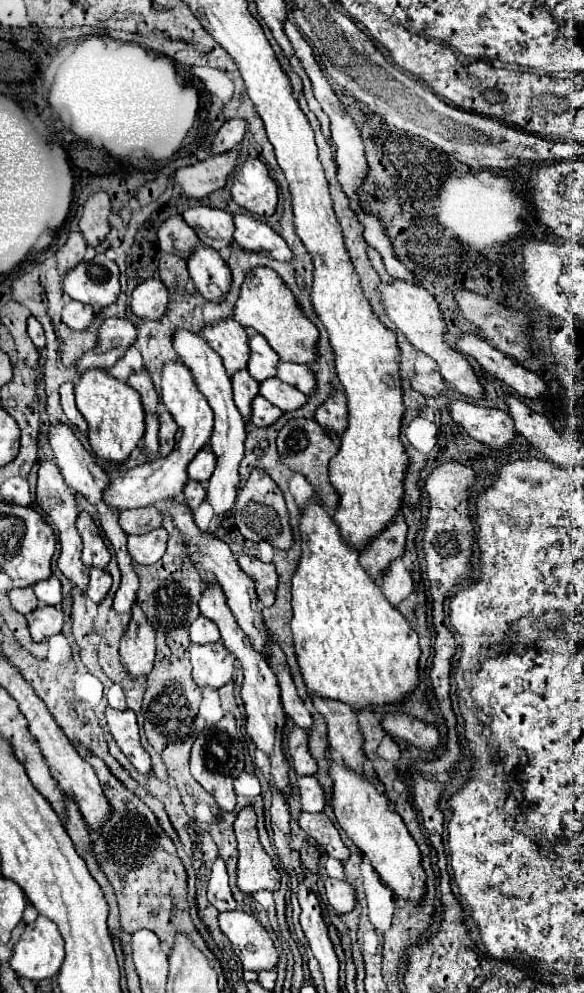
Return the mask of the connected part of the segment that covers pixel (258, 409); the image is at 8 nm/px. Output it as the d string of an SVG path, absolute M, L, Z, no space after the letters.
M261 395L255 397L255 401L253 401L253 415L251 415L251 423L255 427L269 427L281 415L283 415L283 411L277 409L275 405L271 405L265 397L261 397Z

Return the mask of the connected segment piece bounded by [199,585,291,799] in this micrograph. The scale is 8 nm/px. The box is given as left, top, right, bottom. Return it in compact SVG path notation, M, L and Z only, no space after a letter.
M205 585L203 593L201 593L199 609L201 609L201 613L205 617L209 617L211 621L217 623L225 647L243 665L243 677L245 677L245 681L243 681L243 687L241 687L241 697L245 701L245 711L247 711L247 735L253 739L253 743L261 751L267 753L267 757L271 761L271 781L273 781L275 789L281 793L281 797L287 799L291 795L289 761L287 761L287 757L283 753L283 727L287 723L287 717L285 717L285 711L283 711L283 705L281 705L277 679L275 679L271 667L267 665L267 661L263 659L263 655L257 653L251 647L251 643L245 637L243 629L237 625L237 621L233 621L233 613L229 613L229 607L225 605L225 595L221 593L221 589L217 589L217 585Z

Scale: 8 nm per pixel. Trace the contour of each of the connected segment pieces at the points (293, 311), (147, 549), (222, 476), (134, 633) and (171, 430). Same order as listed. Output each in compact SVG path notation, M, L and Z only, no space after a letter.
M257 267L247 275L233 317L243 327L253 327L255 331L259 331L267 339L267 343L279 353L281 361L309 365L317 359L319 329L305 317L303 309L293 297L293 291L281 281L281 277L273 269Z
M163 527L153 529L145 535L129 535L129 553L135 565L157 563L167 547L167 531Z
M179 329L175 331L173 337L173 347L179 355L179 359L183 361L183 365L189 367L197 389L205 395L205 399L209 401L213 413L215 413L215 427L213 427L213 435L211 435L211 447L213 453L217 457L217 465L215 471L207 483L207 501L213 505L213 511L217 515L227 513L237 497L237 487L239 487L239 463L243 459L243 443L245 443L245 421L241 417L241 413L237 411L235 403L233 403L233 391L231 391L231 379L225 373L225 367L221 365L221 357L207 345L207 341L201 335L195 335L191 331Z
M139 605L133 607L131 623L121 639L121 661L131 677L149 675L155 659L155 633L153 625L141 611Z
M163 403L159 405L159 455L167 455L169 451L173 451L175 445L175 433L177 433L177 423L173 421L171 413L163 407Z

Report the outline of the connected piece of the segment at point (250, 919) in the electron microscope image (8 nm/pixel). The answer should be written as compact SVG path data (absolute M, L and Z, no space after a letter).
M241 909L227 911L219 915L219 925L227 939L233 943L233 947L239 951L239 959L245 969L249 971L275 969L279 953L269 933L253 915L243 913Z

